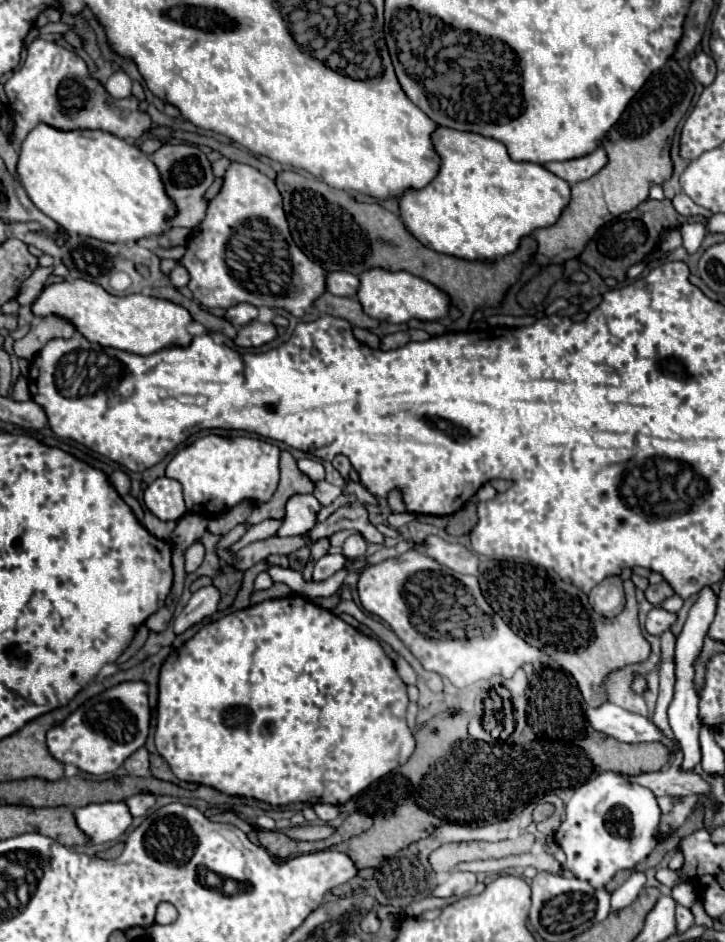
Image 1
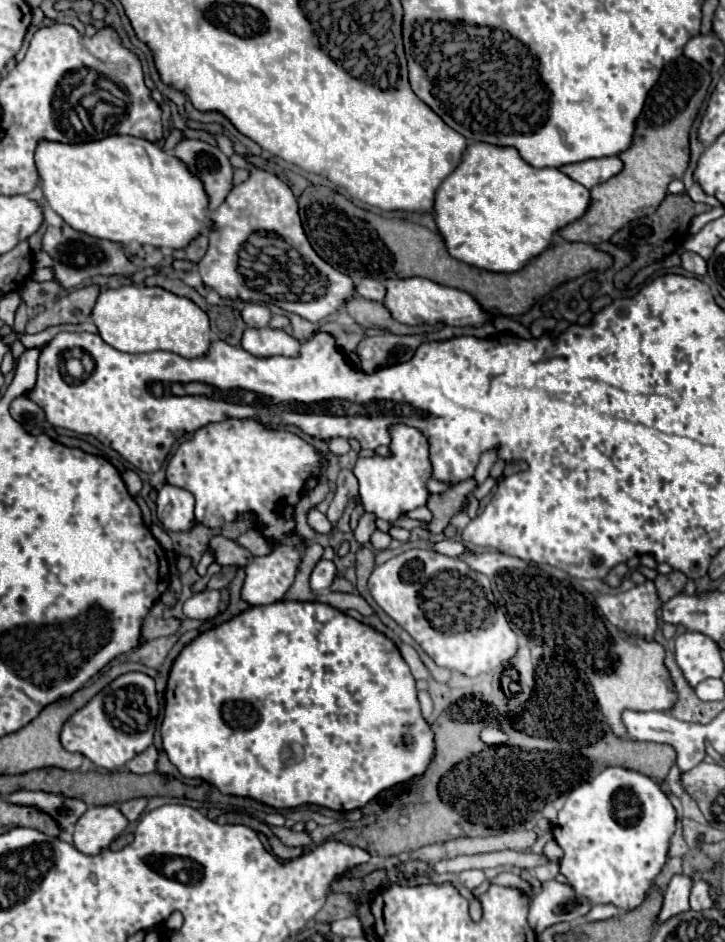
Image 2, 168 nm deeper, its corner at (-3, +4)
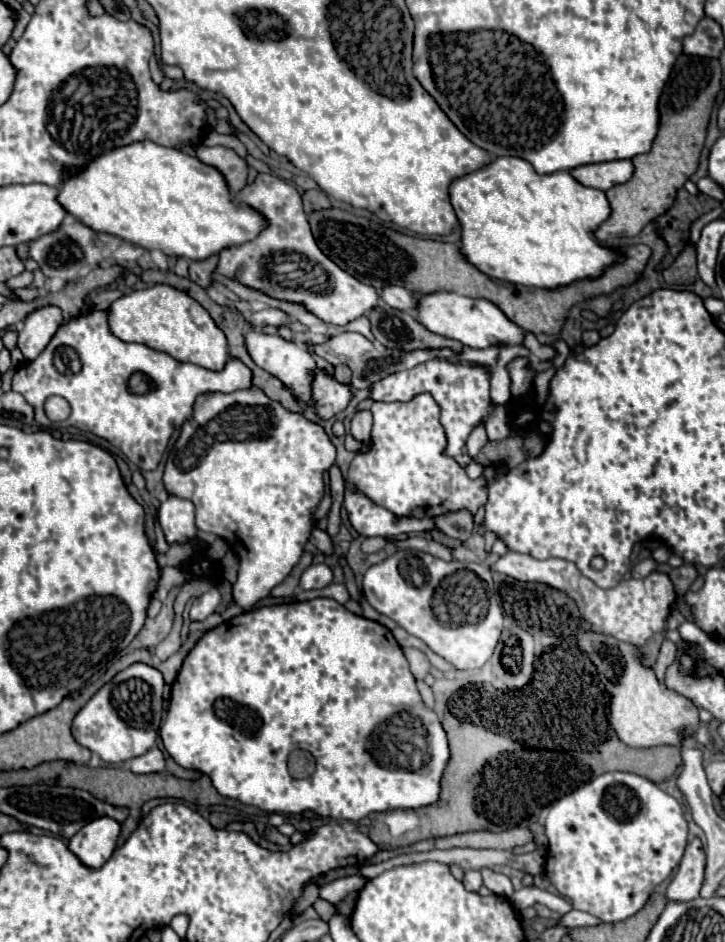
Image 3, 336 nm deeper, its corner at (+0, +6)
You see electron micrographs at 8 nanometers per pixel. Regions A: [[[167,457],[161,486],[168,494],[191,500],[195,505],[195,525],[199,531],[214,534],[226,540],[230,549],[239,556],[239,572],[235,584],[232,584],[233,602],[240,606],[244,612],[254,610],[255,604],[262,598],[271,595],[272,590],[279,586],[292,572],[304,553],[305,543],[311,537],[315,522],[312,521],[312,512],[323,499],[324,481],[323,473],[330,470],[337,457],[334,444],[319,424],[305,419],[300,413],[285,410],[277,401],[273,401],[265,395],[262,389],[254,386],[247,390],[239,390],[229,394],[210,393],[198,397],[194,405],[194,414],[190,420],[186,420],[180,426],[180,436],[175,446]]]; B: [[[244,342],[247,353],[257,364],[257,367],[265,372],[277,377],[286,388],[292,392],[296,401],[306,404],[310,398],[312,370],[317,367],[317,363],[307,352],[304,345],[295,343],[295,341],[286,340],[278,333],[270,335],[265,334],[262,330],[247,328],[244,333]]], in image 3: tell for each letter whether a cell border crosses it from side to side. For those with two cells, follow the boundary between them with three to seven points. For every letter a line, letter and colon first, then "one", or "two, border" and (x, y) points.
A: one
B: one

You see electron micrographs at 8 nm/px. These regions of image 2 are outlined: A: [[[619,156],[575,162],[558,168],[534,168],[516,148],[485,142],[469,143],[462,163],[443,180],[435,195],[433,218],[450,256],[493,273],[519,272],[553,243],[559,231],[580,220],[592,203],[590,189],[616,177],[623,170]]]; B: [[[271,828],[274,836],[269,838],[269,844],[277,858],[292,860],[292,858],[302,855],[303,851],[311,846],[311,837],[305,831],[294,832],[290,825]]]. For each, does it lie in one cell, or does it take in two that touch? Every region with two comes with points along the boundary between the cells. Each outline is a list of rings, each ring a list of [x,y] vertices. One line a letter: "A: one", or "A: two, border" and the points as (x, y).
A: two, border (559, 170), (574, 179), (589, 189)
B: two, border (274, 835), (285, 845), (301, 846), (304, 849)

